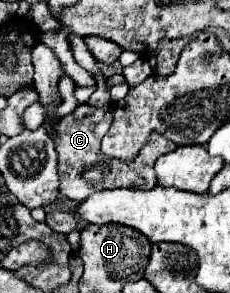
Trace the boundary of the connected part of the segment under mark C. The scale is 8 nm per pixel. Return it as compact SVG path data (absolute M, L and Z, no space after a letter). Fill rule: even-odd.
M80 105L72 115L66 115L58 121L56 129L56 149L60 151L58 171L60 171L60 193L72 201L86 201L96 191L106 189L118 189L118 187L130 187L130 189L154 189L156 187L156 173L154 163L160 155L174 151L174 143L158 133L148 139L148 143L138 151L138 157L134 161L118 161L110 159L104 153L100 153L100 141L106 135L108 127L112 123L112 111L110 109L98 109L90 105Z

